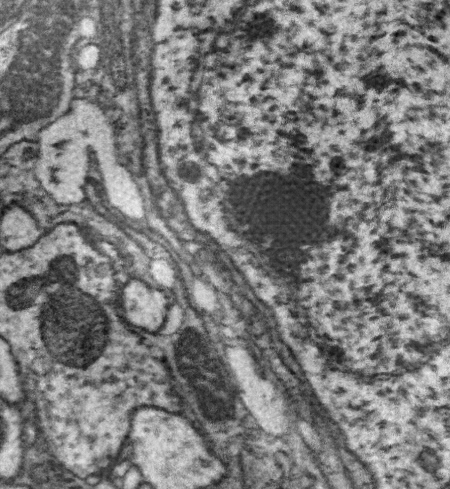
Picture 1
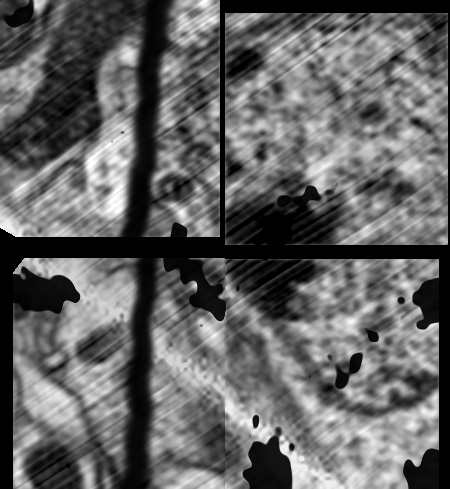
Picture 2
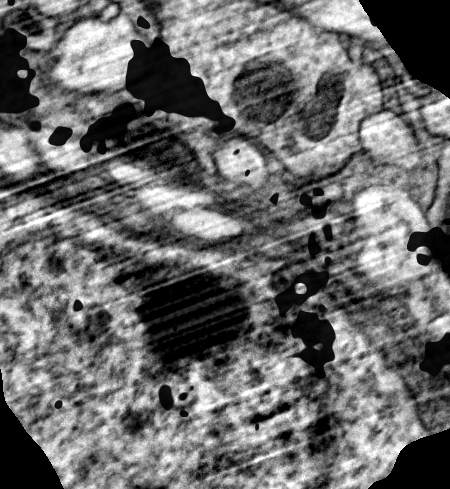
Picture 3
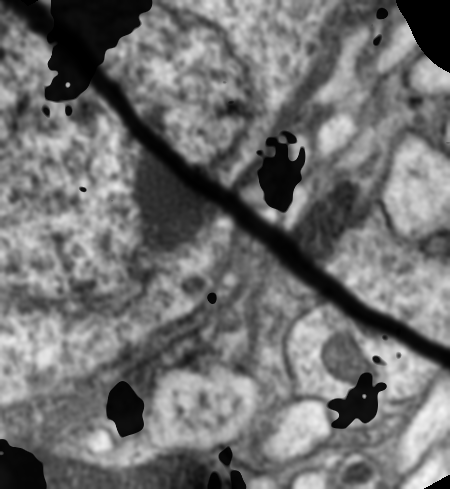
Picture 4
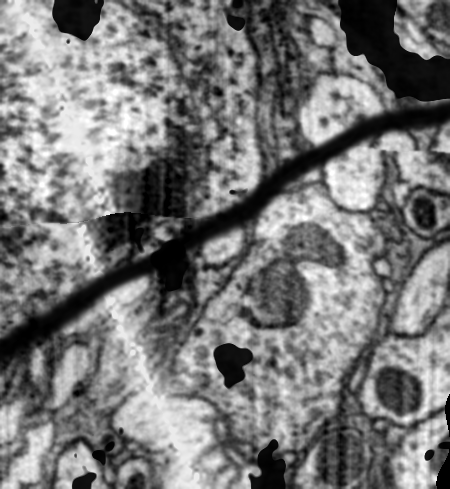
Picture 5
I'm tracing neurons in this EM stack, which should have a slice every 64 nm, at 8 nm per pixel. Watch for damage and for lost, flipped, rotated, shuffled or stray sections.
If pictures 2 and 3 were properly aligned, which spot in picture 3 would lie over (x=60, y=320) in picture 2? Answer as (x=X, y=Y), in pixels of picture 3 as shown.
(x=376, y=80)

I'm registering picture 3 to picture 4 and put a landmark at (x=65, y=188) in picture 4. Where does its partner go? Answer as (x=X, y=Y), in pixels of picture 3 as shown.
(x=206, y=423)

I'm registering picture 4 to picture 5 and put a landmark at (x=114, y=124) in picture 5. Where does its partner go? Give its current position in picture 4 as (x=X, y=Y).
(x=87, y=207)

